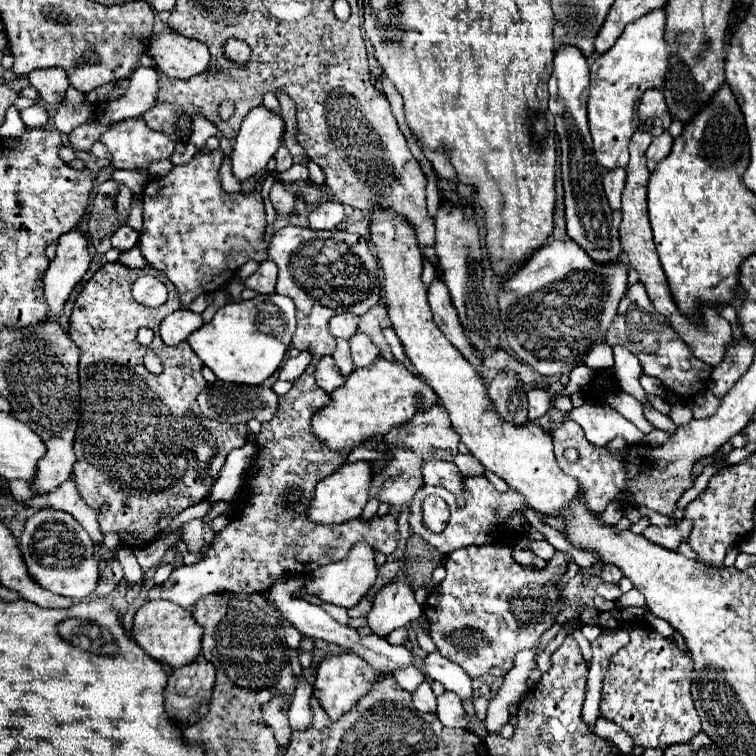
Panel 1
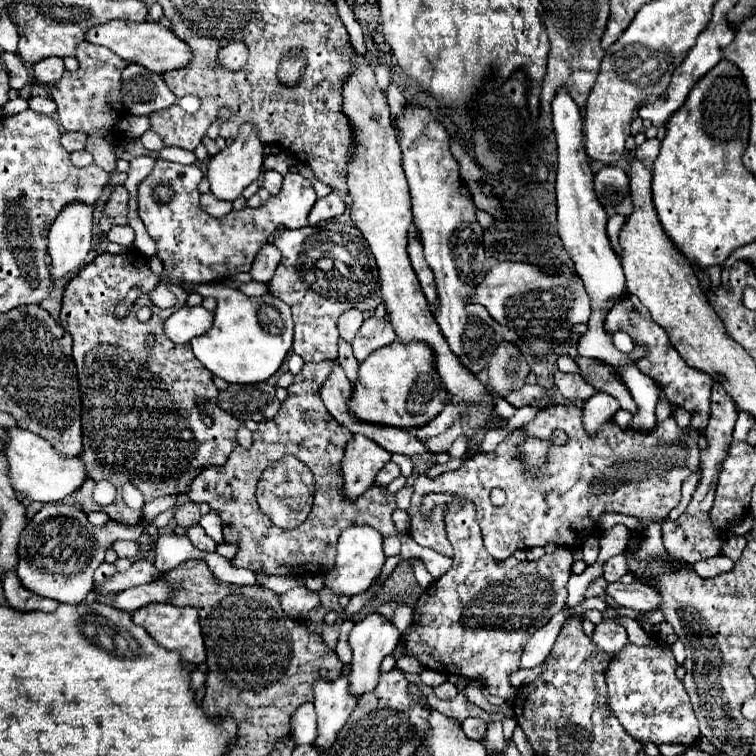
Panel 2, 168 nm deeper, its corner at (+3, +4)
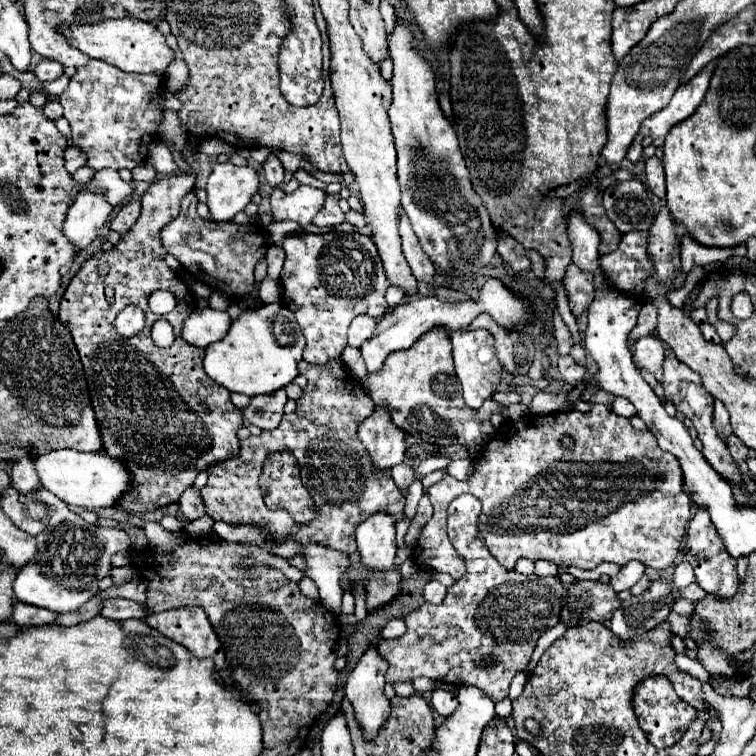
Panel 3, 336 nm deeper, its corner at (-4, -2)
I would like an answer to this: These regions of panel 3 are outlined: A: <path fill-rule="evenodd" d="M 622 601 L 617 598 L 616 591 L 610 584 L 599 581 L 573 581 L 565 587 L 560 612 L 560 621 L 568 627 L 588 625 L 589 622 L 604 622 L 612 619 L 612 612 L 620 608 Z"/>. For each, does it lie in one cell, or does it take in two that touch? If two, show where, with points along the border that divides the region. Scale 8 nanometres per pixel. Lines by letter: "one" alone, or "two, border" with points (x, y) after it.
A: one

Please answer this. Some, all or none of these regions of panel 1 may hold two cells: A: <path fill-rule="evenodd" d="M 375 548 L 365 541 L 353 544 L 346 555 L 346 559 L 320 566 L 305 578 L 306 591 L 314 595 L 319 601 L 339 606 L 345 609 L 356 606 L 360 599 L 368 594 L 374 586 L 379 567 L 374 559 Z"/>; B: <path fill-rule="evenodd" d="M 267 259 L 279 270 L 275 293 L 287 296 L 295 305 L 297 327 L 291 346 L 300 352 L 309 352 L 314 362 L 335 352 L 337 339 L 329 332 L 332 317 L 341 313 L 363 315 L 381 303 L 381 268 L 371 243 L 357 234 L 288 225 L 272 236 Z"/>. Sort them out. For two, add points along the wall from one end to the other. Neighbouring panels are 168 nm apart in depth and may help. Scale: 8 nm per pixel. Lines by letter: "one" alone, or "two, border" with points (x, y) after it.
A: one
B: one

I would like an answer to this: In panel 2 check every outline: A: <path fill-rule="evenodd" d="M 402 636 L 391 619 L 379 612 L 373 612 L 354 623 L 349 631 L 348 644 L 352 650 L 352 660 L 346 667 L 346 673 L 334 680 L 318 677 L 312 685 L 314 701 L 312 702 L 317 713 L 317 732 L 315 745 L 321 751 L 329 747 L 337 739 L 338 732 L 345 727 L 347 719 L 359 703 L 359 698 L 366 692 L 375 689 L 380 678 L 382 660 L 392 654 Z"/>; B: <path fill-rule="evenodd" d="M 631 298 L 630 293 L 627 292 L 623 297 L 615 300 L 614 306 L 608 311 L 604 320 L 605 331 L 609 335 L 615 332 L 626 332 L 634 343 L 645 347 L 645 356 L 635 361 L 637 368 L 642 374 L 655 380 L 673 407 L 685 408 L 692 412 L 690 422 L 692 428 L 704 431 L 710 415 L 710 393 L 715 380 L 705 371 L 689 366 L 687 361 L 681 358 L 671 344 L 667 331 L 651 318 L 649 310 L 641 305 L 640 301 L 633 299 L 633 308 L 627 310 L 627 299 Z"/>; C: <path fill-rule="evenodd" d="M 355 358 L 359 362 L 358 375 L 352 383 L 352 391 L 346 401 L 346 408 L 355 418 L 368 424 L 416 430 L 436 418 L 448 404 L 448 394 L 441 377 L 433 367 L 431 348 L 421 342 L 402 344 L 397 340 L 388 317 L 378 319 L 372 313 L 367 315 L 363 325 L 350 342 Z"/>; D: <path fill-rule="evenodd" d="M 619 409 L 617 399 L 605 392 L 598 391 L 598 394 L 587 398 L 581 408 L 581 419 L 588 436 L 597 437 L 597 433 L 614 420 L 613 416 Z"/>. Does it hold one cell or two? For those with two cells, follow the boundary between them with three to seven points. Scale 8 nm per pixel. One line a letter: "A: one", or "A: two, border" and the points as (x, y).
A: two, border (346, 673), (349, 690), (359, 696)
B: one
C: two, border (396, 340), (378, 347), (359, 363)
D: one

